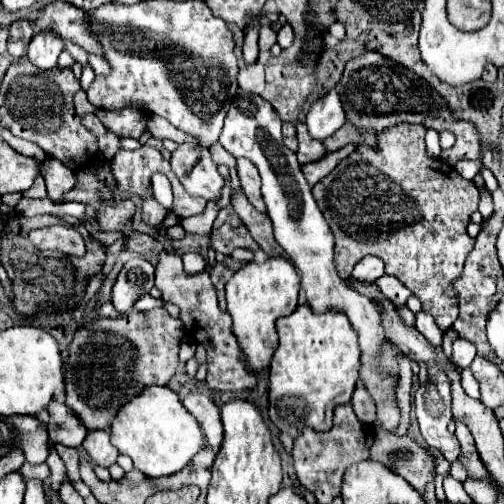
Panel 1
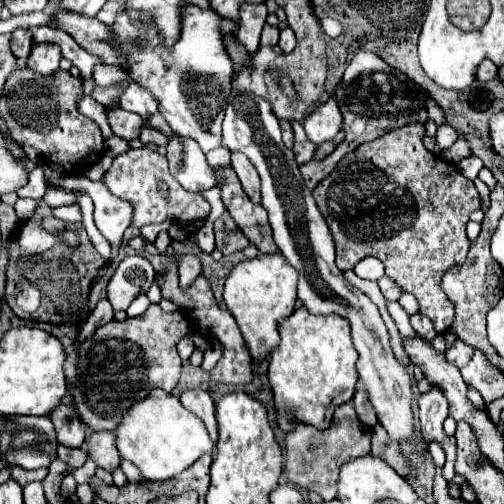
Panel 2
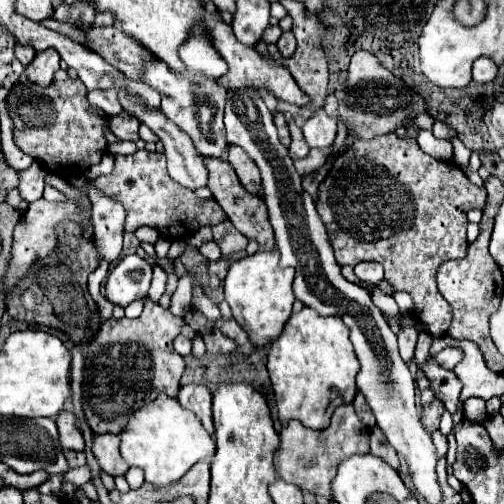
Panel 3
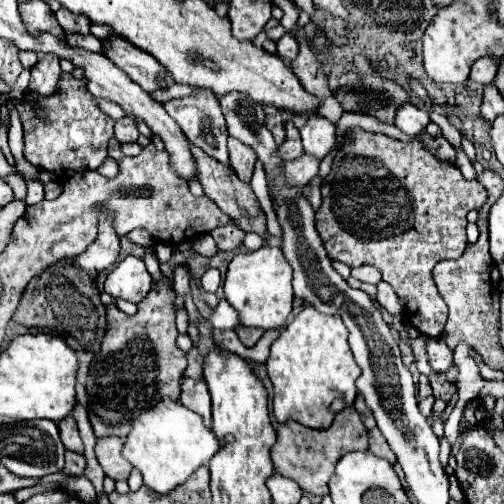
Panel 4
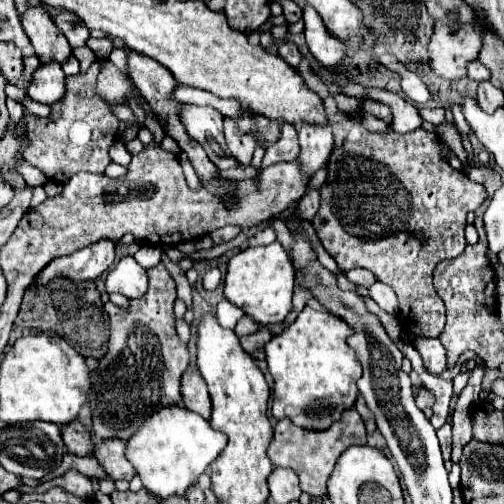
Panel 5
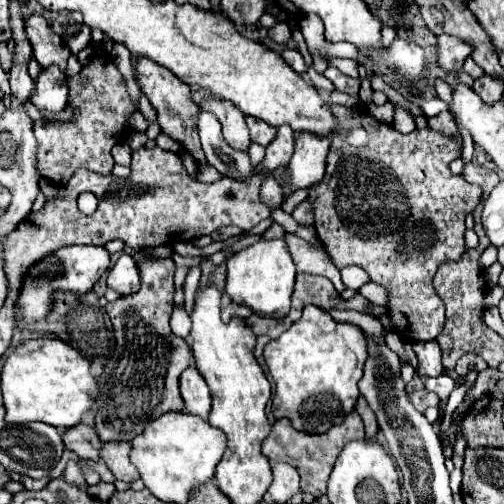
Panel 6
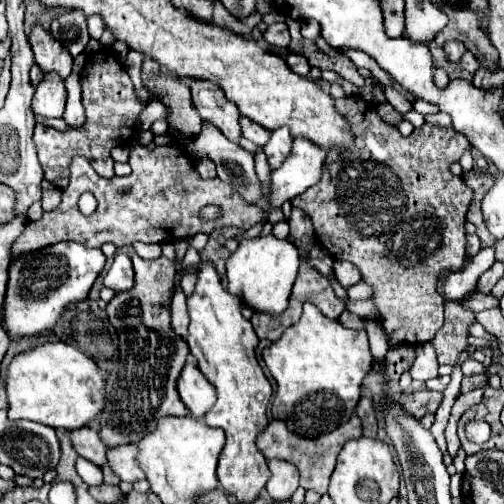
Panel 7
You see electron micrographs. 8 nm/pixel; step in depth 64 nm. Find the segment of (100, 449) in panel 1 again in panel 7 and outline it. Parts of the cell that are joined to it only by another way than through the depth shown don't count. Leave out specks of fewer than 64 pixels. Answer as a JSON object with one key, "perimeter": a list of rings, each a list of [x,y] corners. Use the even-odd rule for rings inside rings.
{"perimeter":[[[126,444],[120,448],[108,448],[108,466],[114,474],[124,482],[138,482],[144,480],[144,472],[138,466],[138,448],[136,444]]]}

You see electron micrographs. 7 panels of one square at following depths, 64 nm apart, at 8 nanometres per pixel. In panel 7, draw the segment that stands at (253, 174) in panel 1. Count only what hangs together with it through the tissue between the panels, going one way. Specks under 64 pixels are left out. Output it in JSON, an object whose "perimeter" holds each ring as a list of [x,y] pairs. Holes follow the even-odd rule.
{"perimeter":[[[188,80],[188,86],[192,88],[192,102],[204,122],[216,124],[220,132],[232,140],[238,142],[240,138],[240,124],[238,124],[238,108],[232,104],[222,88],[218,84],[212,84],[210,80]]]}

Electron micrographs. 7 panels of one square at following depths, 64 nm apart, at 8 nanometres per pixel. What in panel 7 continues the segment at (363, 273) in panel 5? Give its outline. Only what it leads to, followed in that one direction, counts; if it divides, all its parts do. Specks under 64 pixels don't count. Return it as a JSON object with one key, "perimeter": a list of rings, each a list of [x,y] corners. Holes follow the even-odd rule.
{"perimeter":[[[336,260],[336,262],[334,262],[334,274],[336,274],[338,282],[340,282],[344,288],[356,284],[356,282],[362,278],[360,272],[358,272],[358,268],[356,268],[354,264],[342,262],[342,260]]]}

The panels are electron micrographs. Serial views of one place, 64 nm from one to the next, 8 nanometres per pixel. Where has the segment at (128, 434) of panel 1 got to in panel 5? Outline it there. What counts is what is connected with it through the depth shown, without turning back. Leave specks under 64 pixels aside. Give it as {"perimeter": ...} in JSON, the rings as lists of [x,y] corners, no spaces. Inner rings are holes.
{"perimeter":[[[166,406],[152,414],[128,440],[126,458],[134,464],[144,488],[154,496],[184,496],[184,492],[210,470],[212,462],[226,448],[226,440],[228,438],[212,430],[200,414],[192,414],[182,406]]]}

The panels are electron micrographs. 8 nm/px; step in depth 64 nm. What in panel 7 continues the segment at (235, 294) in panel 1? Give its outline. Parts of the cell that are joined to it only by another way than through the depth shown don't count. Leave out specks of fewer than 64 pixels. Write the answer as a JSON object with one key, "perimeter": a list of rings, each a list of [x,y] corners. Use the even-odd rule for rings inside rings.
{"perimeter":[[[274,234],[242,240],[238,250],[226,260],[228,290],[258,312],[280,314],[288,306],[288,296],[298,274],[298,264],[298,250],[290,240],[280,240]]]}

